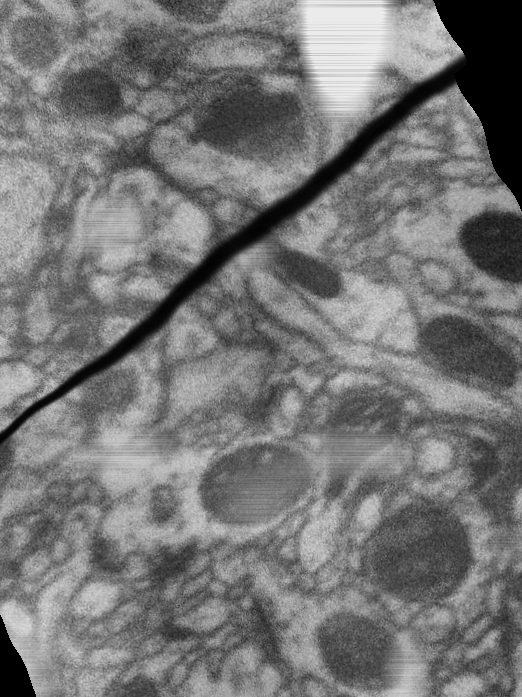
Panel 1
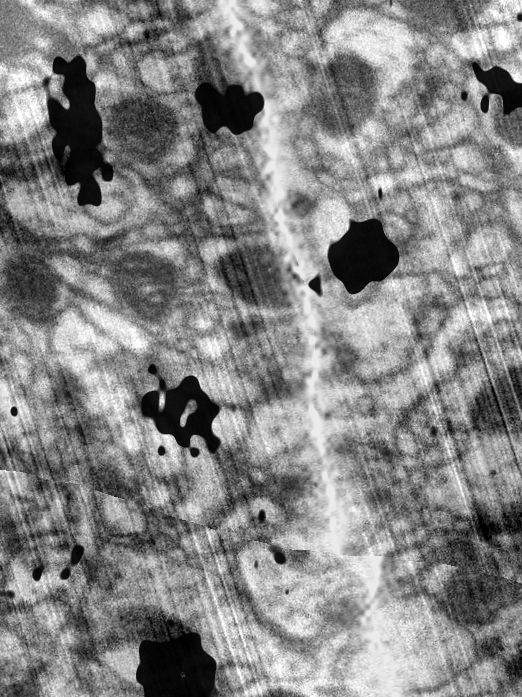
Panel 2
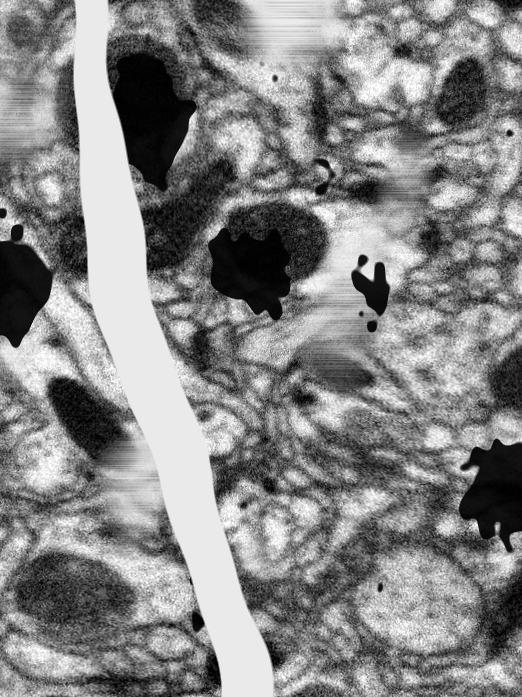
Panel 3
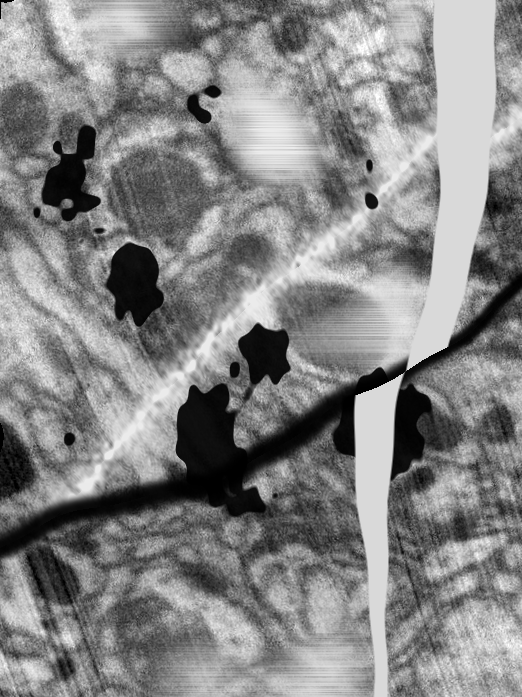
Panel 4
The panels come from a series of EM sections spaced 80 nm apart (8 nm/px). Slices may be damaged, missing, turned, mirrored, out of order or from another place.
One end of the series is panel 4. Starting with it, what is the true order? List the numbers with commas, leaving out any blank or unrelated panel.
4, 3, 1, 2

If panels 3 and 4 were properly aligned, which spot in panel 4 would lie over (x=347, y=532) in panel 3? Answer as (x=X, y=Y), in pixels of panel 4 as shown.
(x=417, y=603)

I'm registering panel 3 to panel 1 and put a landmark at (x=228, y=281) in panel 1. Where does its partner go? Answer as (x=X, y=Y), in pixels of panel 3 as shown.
(x=216, y=408)

